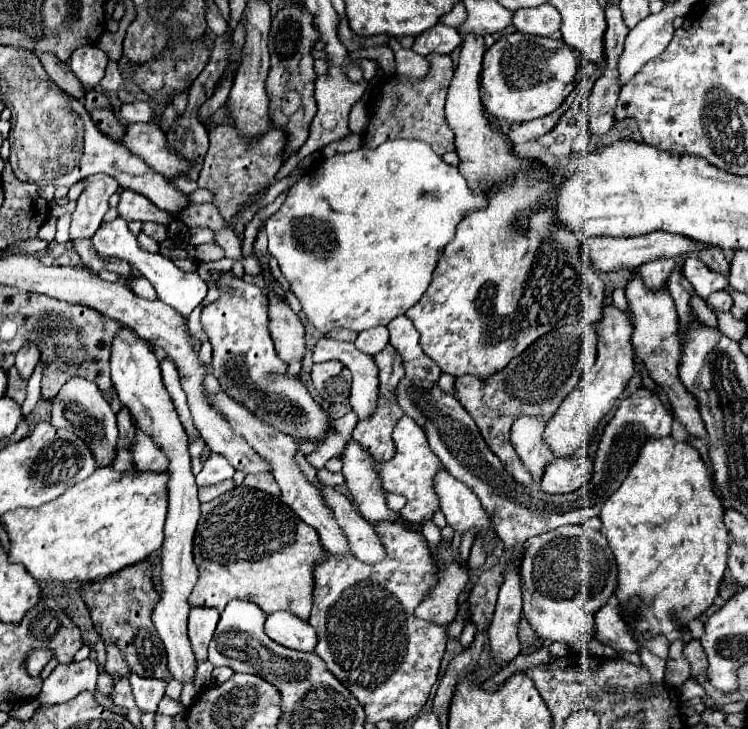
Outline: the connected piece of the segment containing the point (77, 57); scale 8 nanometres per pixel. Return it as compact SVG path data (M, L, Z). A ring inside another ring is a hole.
M86 44L86 46L76 48L76 52L70 56L68 64L70 64L72 72L76 74L76 78L86 88L96 88L98 82L104 78L108 56L96 44Z

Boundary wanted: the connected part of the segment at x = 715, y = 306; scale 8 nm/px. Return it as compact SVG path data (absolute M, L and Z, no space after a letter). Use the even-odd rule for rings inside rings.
M720 290L720 292L714 292L710 298L708 298L708 306L712 310L730 310L732 306L732 298L726 290Z

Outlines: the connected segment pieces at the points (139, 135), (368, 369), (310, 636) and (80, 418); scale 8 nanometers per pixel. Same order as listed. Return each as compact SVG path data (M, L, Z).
M126 124L124 136L120 140L132 154L140 156L158 174L172 178L186 172L190 166L180 156L172 154L166 144L166 134L158 124Z
M320 338L314 348L314 362L340 360L352 372L350 406L358 420L368 420L376 412L378 402L378 366L372 356L360 352L350 342Z
M290 612L270 614L266 618L266 634L274 642L300 652L314 652L318 642L314 628Z
M76 376L66 382L66 386L58 392L54 406L52 406L52 426L66 428L70 432L76 432L78 438L82 438L92 456L96 458L98 466L110 466L116 456L116 440L118 440L118 426L116 426L116 414L112 412L110 404L100 396L100 390L96 384Z

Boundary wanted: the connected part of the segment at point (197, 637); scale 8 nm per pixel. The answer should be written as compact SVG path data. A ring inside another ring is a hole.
M192 608L188 618L188 636L196 654L196 660L208 658L208 644L218 624L218 610L214 608Z

